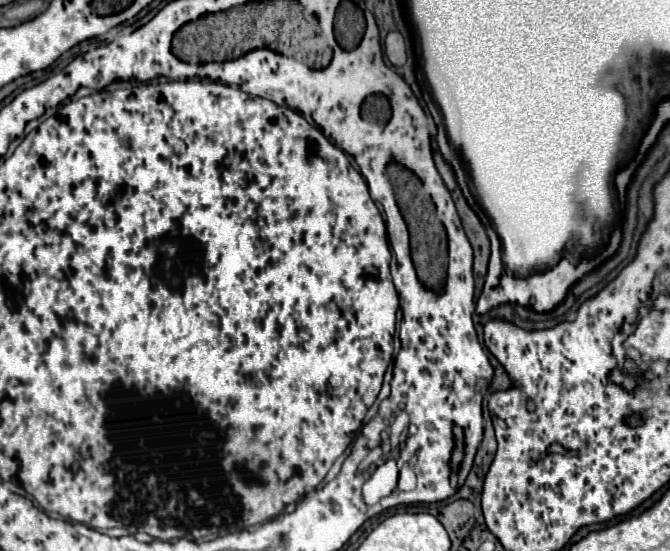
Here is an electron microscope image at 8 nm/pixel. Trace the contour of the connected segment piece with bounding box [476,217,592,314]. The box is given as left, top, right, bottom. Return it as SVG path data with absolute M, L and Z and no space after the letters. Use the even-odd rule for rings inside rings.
M488 217L479 218L486 229L490 241L490 258L488 262L488 274L486 274L486 284L484 284L484 290L482 290L482 294L480 294L478 302L476 302L476 312L478 314L486 314L490 308L496 308L500 304L518 304L518 306L524 306L524 308L532 306L532 310L536 310L536 312L552 312L568 296L568 290L578 280L582 280L584 274L590 272L592 260L582 260L578 266L570 264L568 260L562 260L556 268L546 270L542 274L532 274L528 278L508 276L506 270L504 270L504 264L502 264L502 247L499 237L491 226Z

